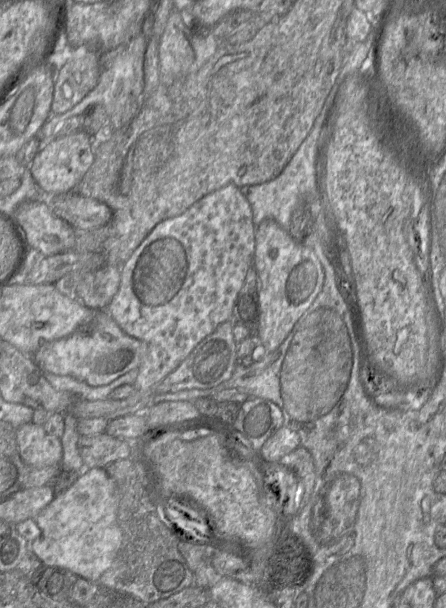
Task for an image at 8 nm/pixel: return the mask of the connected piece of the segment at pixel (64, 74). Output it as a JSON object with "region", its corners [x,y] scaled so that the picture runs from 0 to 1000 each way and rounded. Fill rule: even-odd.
{"region":[[[213,74],[168,77],[164,95],[137,112],[121,137],[119,188],[161,179],[215,143],[226,123],[222,94]]]}

